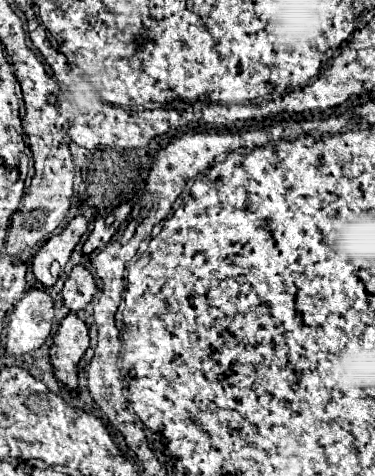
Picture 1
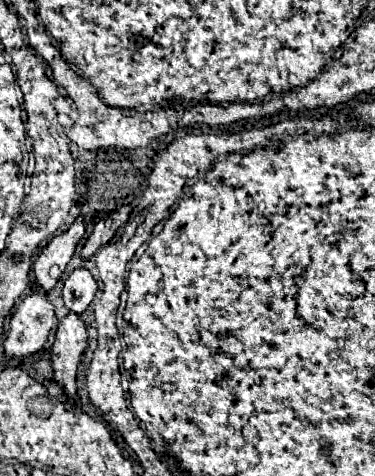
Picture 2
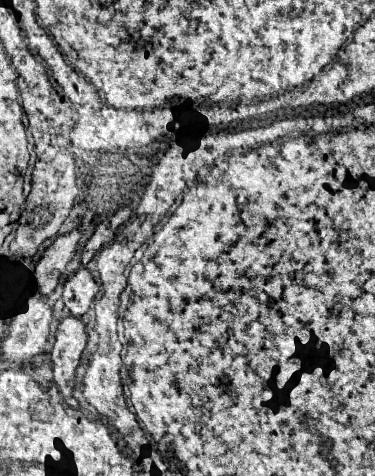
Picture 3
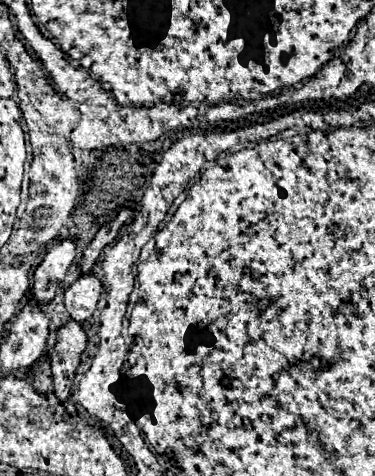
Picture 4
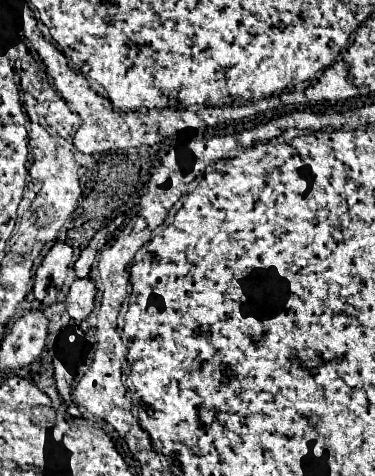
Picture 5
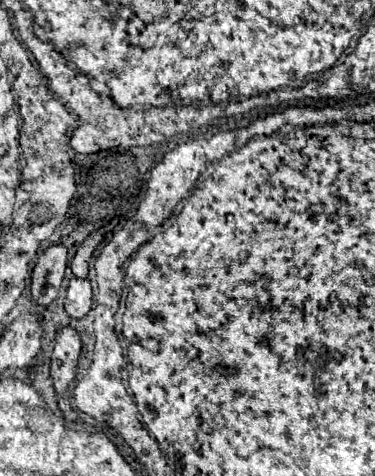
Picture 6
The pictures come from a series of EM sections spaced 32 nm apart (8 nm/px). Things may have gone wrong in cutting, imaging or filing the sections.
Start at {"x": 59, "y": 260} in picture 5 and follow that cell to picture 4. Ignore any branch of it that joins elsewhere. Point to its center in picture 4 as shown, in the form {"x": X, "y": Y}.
{"x": 48, "y": 276}

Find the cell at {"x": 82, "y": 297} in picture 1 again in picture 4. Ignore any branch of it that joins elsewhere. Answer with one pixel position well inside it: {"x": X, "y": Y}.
{"x": 83, "y": 297}

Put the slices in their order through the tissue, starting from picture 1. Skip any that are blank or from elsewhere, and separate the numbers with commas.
1, 2, 3, 4, 5, 6

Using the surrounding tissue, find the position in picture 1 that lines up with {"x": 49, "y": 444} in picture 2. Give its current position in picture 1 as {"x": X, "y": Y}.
{"x": 49, "y": 444}

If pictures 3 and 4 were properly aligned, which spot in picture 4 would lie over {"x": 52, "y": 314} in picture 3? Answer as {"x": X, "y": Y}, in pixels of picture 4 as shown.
{"x": 51, "y": 318}

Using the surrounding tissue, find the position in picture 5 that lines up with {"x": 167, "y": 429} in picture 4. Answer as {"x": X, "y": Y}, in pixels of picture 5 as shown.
{"x": 171, "y": 430}

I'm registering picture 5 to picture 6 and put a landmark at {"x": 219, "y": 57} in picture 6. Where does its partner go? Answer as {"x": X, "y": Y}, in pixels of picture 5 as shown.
{"x": 220, "y": 64}

